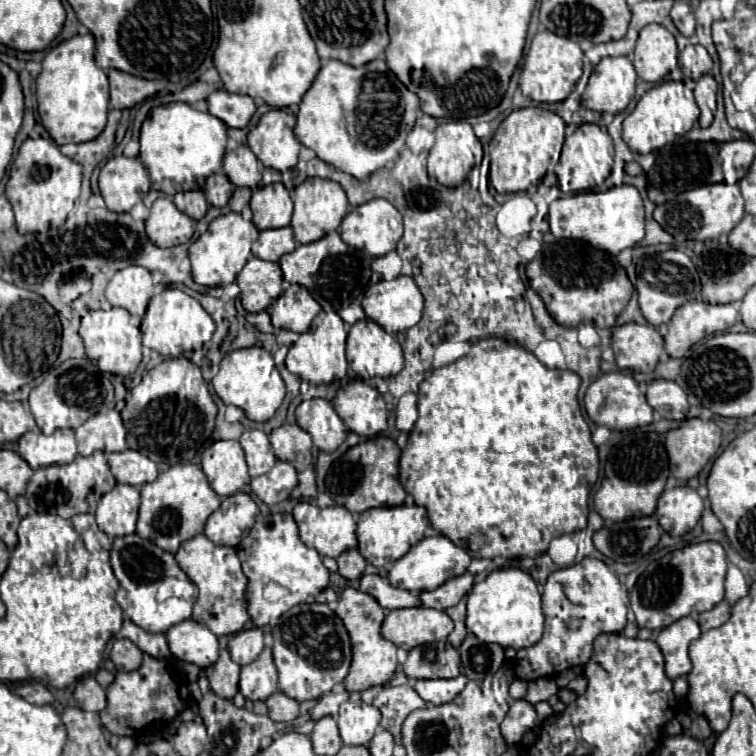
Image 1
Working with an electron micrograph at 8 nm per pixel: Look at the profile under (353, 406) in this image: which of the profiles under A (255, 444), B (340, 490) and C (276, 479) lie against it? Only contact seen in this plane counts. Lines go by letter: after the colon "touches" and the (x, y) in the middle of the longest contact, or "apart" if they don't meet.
A: apart
B: touches (372, 437)
C: apart

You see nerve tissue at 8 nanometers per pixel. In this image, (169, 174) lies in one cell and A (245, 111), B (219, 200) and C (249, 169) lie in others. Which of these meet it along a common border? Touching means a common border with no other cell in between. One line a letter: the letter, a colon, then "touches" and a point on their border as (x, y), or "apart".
A: touches (216, 117)
B: touches (208, 177)
C: touches (223, 160)

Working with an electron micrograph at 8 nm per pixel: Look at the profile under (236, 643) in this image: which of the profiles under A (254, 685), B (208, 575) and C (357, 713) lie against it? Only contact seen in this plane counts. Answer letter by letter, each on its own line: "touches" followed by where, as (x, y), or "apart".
A: touches (256, 658)
B: touches (235, 633)
C: apart

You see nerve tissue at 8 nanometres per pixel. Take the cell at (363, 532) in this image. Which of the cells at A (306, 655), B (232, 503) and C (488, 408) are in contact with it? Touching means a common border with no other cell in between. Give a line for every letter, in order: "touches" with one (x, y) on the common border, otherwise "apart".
A: apart
B: apart
C: touches (425, 510)

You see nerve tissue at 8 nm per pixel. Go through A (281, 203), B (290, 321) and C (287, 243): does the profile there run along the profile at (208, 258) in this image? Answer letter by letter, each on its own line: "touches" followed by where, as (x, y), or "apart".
A: touches (256, 226)
B: apart
C: touches (254, 242)

